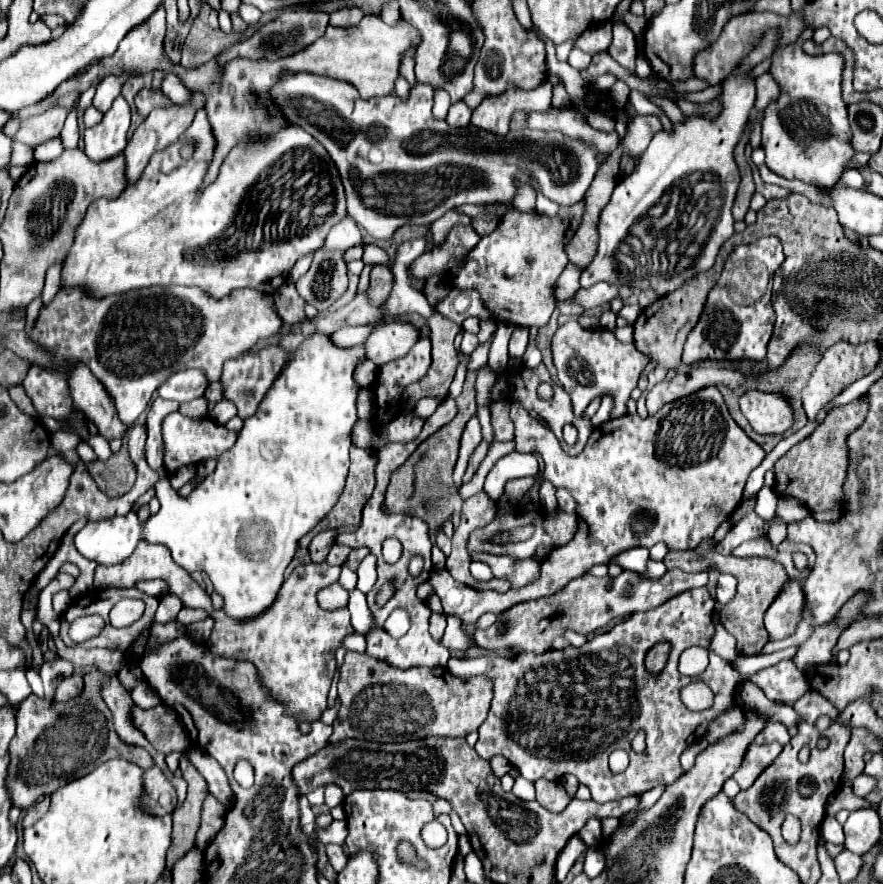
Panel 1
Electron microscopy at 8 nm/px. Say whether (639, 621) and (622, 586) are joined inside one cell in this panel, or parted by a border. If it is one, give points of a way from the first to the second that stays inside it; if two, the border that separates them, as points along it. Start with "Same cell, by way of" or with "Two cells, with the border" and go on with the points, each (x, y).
Two cells, with the border (614, 623), (626, 619), (634, 612), (656, 609), (670, 598), (686, 590), (706, 587)

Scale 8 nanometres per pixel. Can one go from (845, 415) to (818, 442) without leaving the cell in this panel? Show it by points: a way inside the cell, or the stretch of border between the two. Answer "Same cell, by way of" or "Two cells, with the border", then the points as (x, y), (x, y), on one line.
Same cell, by way of (830, 425)

